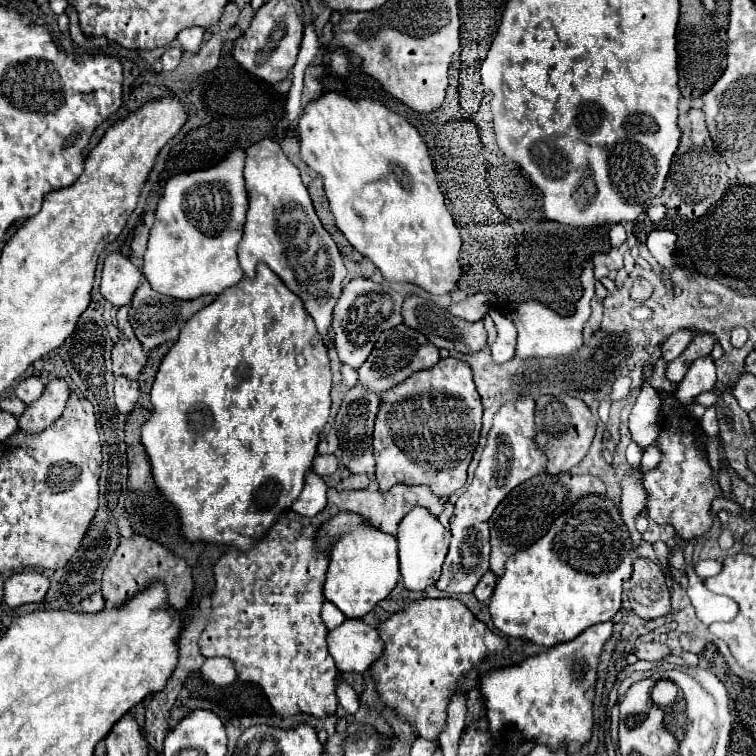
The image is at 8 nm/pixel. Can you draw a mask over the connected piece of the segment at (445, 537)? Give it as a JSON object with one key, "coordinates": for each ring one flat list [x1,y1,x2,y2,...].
{"coordinates":[[414,507,398,527,398,557,400,557,400,573,402,583,408,591,424,591,428,585,436,583,440,577,440,567,448,553,450,531,424,507]]}

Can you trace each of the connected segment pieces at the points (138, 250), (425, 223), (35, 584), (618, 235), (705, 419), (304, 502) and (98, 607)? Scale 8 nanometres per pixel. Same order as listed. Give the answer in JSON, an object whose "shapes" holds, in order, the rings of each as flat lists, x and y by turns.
{"shapes":[[[140,225,136,231,134,231,134,239,132,239,132,259,134,261,140,261,144,251,146,251,146,241,148,241,148,233,150,229,146,225]],[[326,93,306,107,298,123,298,133,302,159,324,179,324,191,336,227,350,245,368,257,386,281,414,283,432,295,450,293,462,273,458,263,462,237,446,207,446,197,436,181,426,143,416,127,378,101,362,99,354,103,354,99,346,95]],[[38,571,14,573,4,581,4,601,8,607,38,603,50,587,50,581]],[[612,225,610,227,610,243,612,247,620,247,626,241,626,231,622,225]],[[708,407,702,415,702,429,710,435,710,437,718,437,718,419,716,419,716,409]],[[308,471,306,485,298,499,292,503,292,509,302,517,314,517,326,507,326,491,328,487,322,481,322,477,316,477,316,473]],[[92,593,88,599,82,599,84,613,98,613,104,609,104,597,100,593]]]}

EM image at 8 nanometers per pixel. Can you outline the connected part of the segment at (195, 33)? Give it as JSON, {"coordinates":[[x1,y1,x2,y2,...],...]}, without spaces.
{"coordinates":[[190,27,190,29,184,29,178,35,178,41,180,41,182,49,186,49,186,51,198,51,198,47,202,43,202,35,204,35,204,29]]}

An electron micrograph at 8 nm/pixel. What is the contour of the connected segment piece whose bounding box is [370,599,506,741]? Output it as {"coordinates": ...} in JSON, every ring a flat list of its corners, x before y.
{"coordinates":[[458,599,410,601,378,631,386,649,380,663,370,667,370,673,382,701,412,723,420,737,434,741,446,727,446,709,458,679,478,667,486,655,506,647,506,641,478,621]]}

